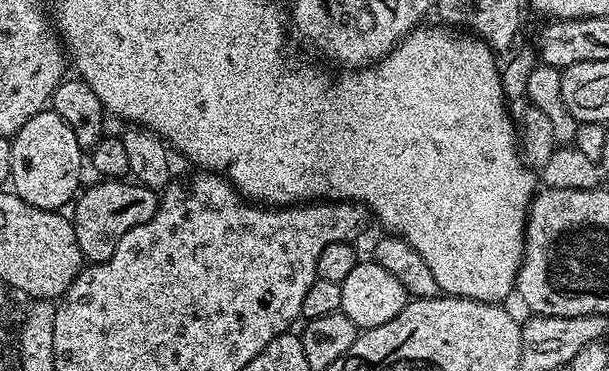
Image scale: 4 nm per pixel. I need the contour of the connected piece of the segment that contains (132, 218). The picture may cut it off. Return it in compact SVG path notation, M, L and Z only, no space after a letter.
M102 178L90 189L83 191L73 201L72 223L76 230L76 242L80 246L83 257L90 264L99 264L112 258L112 250L116 250L116 242L132 230L132 226L140 226L158 212L159 193L143 184L129 182L122 178Z

